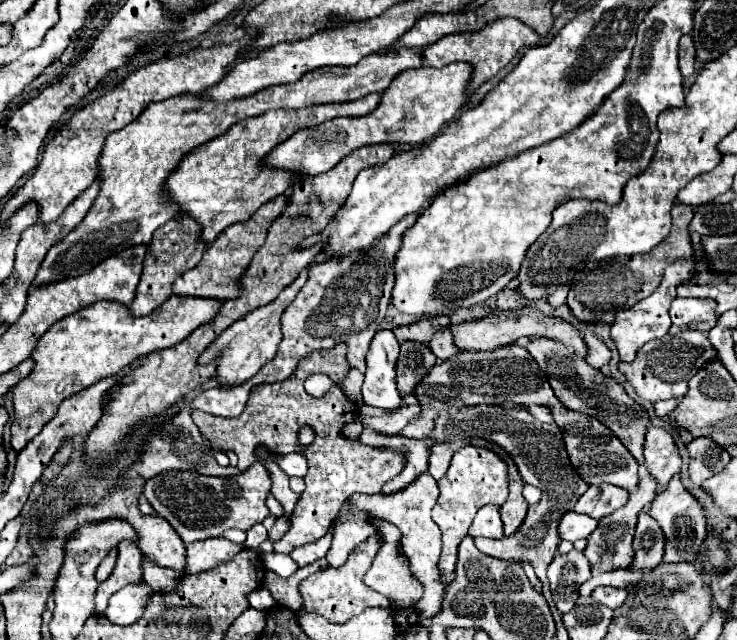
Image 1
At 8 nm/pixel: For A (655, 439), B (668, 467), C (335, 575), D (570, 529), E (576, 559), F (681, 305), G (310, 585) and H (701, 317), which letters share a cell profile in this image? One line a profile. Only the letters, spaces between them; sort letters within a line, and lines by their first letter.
A B
C G
D
E
F H

